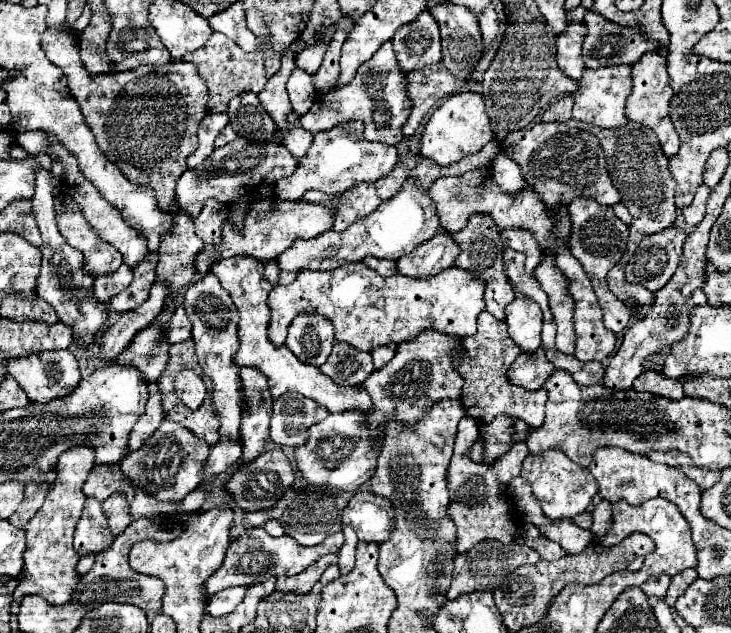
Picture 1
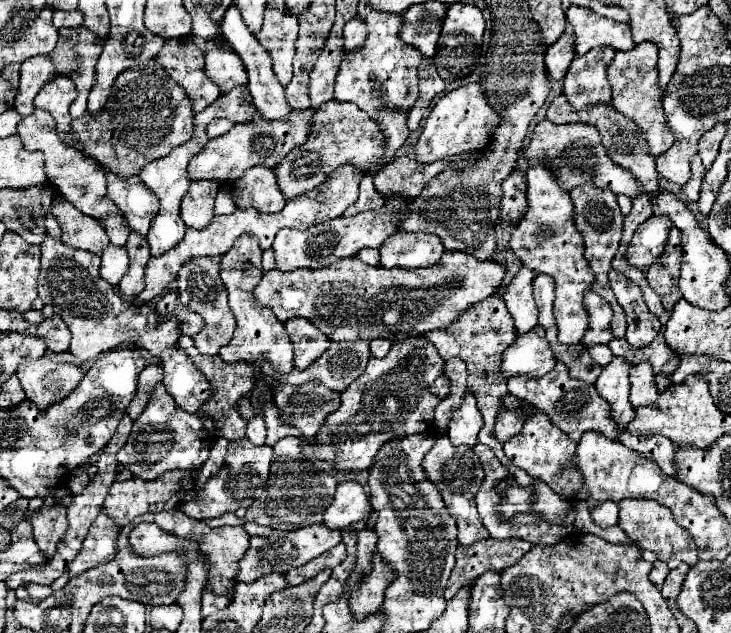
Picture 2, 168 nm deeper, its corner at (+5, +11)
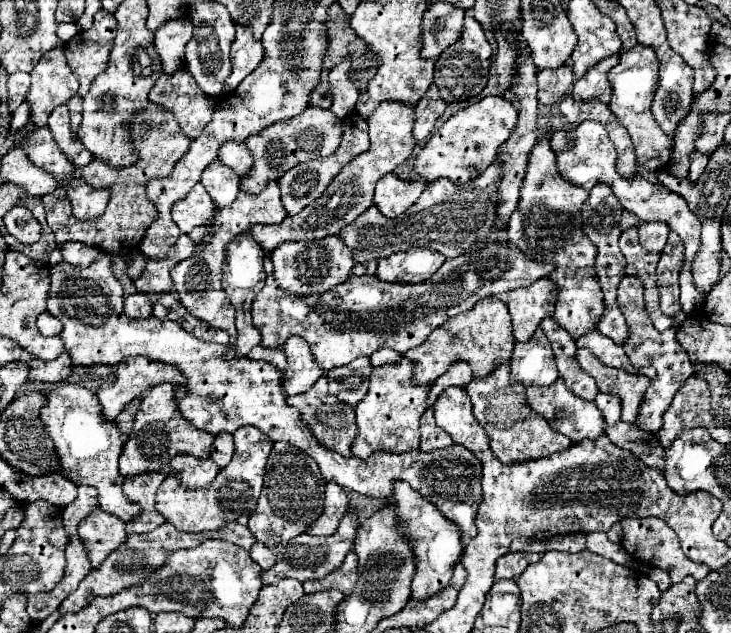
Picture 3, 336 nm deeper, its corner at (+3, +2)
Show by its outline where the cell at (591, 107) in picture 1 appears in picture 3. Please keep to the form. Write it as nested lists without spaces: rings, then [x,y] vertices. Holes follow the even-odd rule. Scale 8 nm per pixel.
[[[618,54],[598,62],[596,66],[592,66],[588,70],[586,76],[582,76],[576,84],[574,84],[574,90],[572,90],[572,96],[576,100],[600,100],[604,104],[610,102],[610,96],[612,96],[612,90],[610,90],[610,84],[606,80],[606,74],[610,68],[614,68],[618,64]]]

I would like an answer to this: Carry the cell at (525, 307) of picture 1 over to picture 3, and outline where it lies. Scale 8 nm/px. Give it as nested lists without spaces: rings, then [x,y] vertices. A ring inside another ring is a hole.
[[[540,278],[528,288],[508,292],[506,306],[512,318],[512,332],[516,344],[530,340],[542,318],[554,316],[556,292],[558,286],[548,278]]]

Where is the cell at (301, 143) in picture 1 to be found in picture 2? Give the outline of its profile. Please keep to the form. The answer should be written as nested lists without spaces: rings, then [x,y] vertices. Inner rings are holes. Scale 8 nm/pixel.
[[[232,3],[222,21],[220,21],[220,31],[222,35],[226,37],[226,41],[232,45],[232,49],[242,57],[244,61],[244,67],[248,71],[248,89],[250,89],[250,95],[254,99],[254,105],[258,109],[258,113],[264,117],[264,119],[282,119],[282,117],[288,117],[294,109],[288,105],[286,97],[284,97],[284,87],[276,81],[276,75],[272,71],[272,59],[268,57],[268,51],[256,41],[256,37],[252,33],[248,33],[248,27],[244,25],[244,19],[240,17],[240,9],[236,9],[236,5]]]

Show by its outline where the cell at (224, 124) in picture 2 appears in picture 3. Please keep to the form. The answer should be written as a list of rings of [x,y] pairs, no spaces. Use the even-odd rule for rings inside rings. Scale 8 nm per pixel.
[[[226,142],[220,148],[220,156],[218,156],[226,166],[230,166],[238,176],[246,176],[252,168],[252,154],[250,150],[246,150],[244,144],[238,142]]]

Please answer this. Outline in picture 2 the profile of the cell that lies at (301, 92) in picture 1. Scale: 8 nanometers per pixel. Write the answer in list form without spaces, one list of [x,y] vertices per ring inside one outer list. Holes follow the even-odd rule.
[[[266,9],[262,31],[256,37],[270,53],[280,85],[288,85],[292,79],[292,59],[296,53],[294,39],[298,37],[298,17]]]

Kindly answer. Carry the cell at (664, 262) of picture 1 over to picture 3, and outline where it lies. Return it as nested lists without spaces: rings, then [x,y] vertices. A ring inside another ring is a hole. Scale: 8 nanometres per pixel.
[[[650,222],[650,224],[640,224],[638,226],[640,232],[640,244],[648,250],[648,252],[662,252],[666,246],[666,238],[670,228],[664,222]]]

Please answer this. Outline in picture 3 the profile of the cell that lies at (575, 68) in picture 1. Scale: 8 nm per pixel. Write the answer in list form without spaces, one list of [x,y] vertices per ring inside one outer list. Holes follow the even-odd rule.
[[[568,66],[558,70],[540,70],[538,72],[538,102],[544,106],[556,104],[562,96],[570,94],[574,86],[574,74]]]

